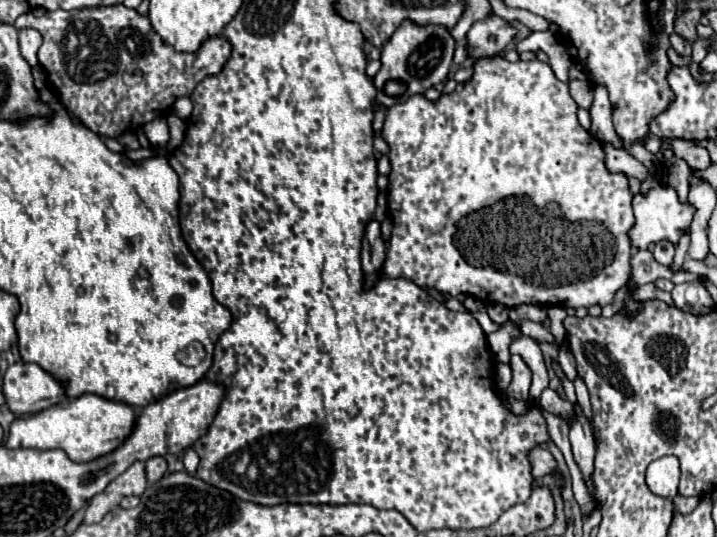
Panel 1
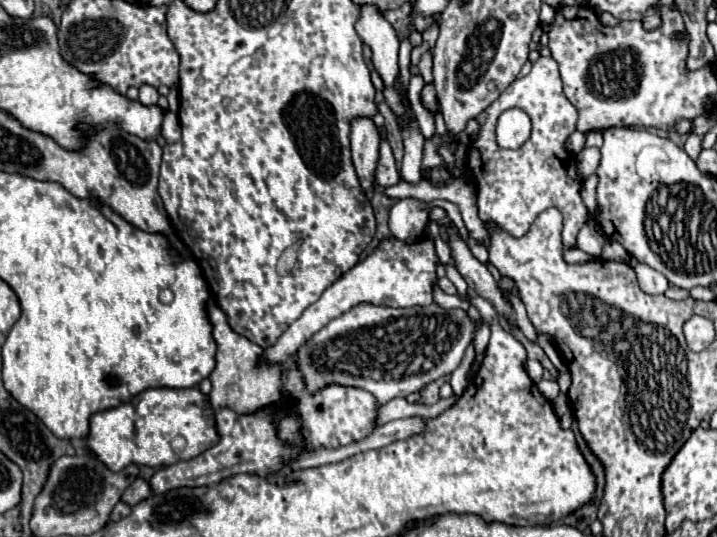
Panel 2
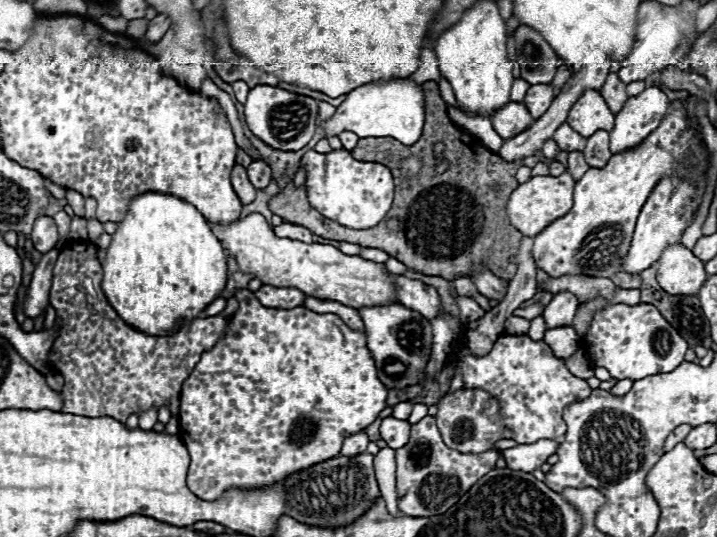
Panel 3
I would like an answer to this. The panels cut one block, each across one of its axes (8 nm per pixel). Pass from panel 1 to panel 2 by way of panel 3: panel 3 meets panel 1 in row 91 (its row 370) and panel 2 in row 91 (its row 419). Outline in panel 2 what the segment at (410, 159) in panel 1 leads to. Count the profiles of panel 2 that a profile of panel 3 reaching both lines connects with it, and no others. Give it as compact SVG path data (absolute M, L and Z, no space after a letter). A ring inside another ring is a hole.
M540 56L528 76L514 80L498 100L494 100L484 112L474 118L480 126L478 136L472 140L468 154L468 172L476 184L478 214L484 224L498 226L514 238L522 238L538 214L548 208L558 208L564 216L562 242L566 248L576 246L580 228L588 222L590 212L580 196L582 178L578 174L574 158L566 150L568 136L576 130L578 110L562 94L562 80L554 58ZM508 108L524 110L532 120L532 136L518 150L504 150L496 144L496 120Z

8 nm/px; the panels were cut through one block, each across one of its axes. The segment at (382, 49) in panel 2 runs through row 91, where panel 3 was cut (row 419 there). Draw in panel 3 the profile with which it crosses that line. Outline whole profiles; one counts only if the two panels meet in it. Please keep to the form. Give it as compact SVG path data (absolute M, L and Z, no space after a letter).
M388 416L380 424L380 436L382 436L382 440L386 442L388 448L398 450L410 438L410 422L408 420L396 420L396 418Z

